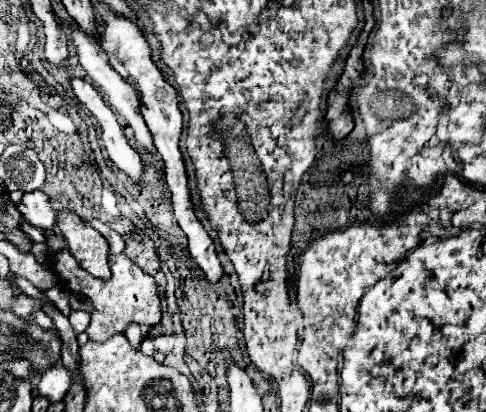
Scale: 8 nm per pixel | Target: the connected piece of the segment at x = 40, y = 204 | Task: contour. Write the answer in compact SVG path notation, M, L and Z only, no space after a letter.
M32 191L26 193L24 199L18 203L20 213L24 219L42 231L54 231L58 213L50 205L50 197L44 191Z

